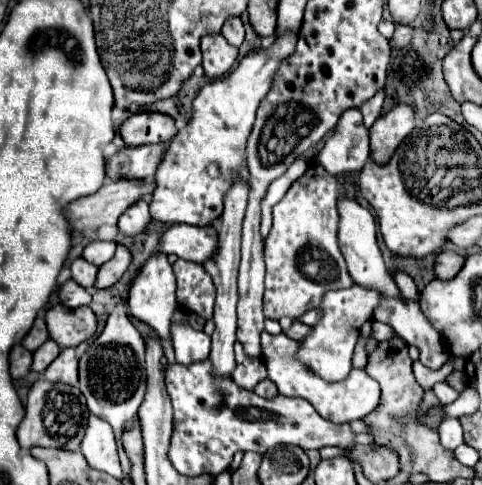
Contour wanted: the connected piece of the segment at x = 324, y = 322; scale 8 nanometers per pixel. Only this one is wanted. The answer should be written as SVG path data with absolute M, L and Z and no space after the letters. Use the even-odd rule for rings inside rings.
M362 286L326 292L320 304L322 320L314 326L314 334L310 332L300 342L298 358L328 382L344 380L352 370L352 352L356 346L356 338L360 336L360 326L364 324L364 320L372 316L372 310L376 306L378 306L378 294L374 290L364 290Z

